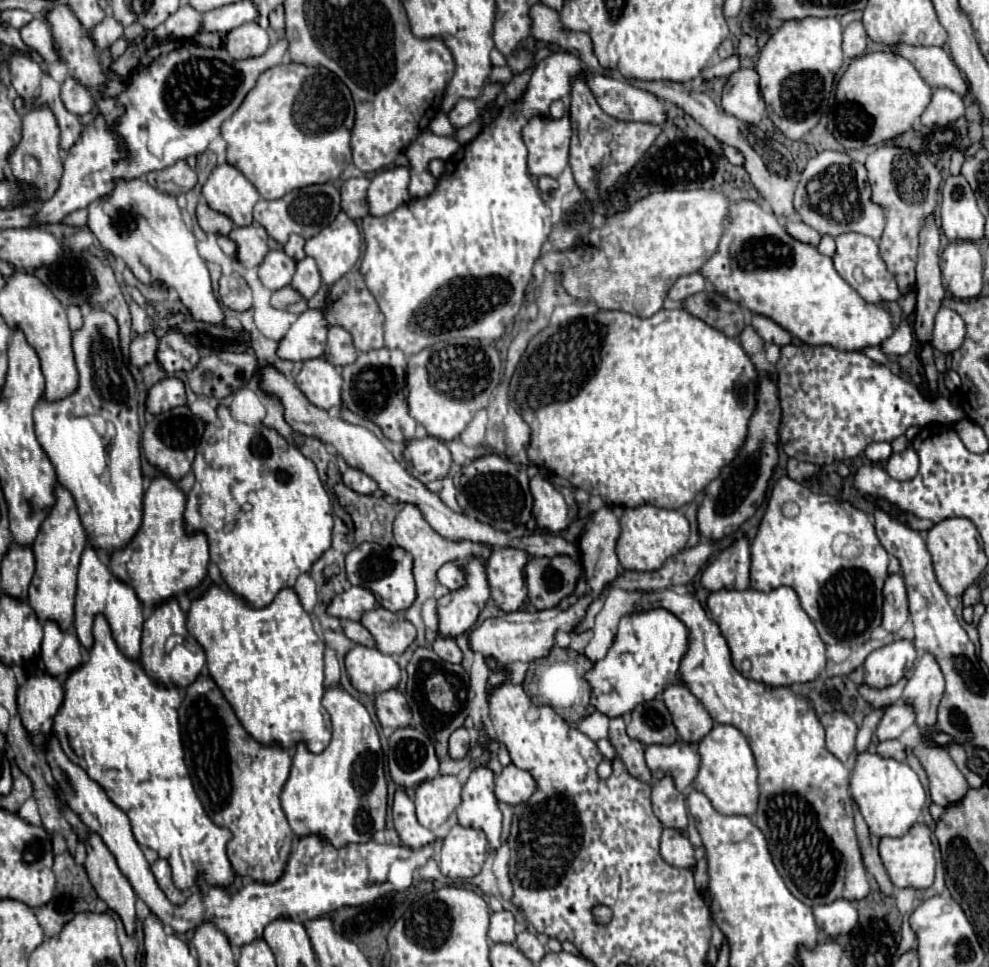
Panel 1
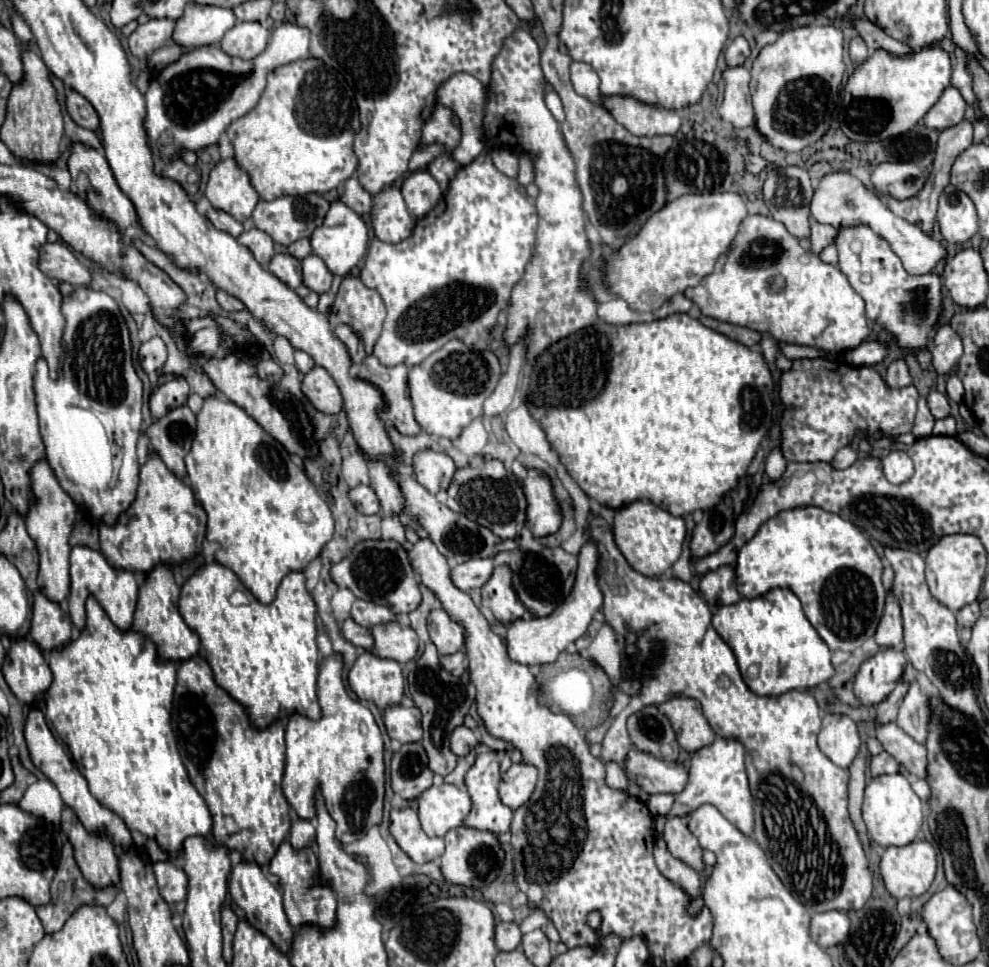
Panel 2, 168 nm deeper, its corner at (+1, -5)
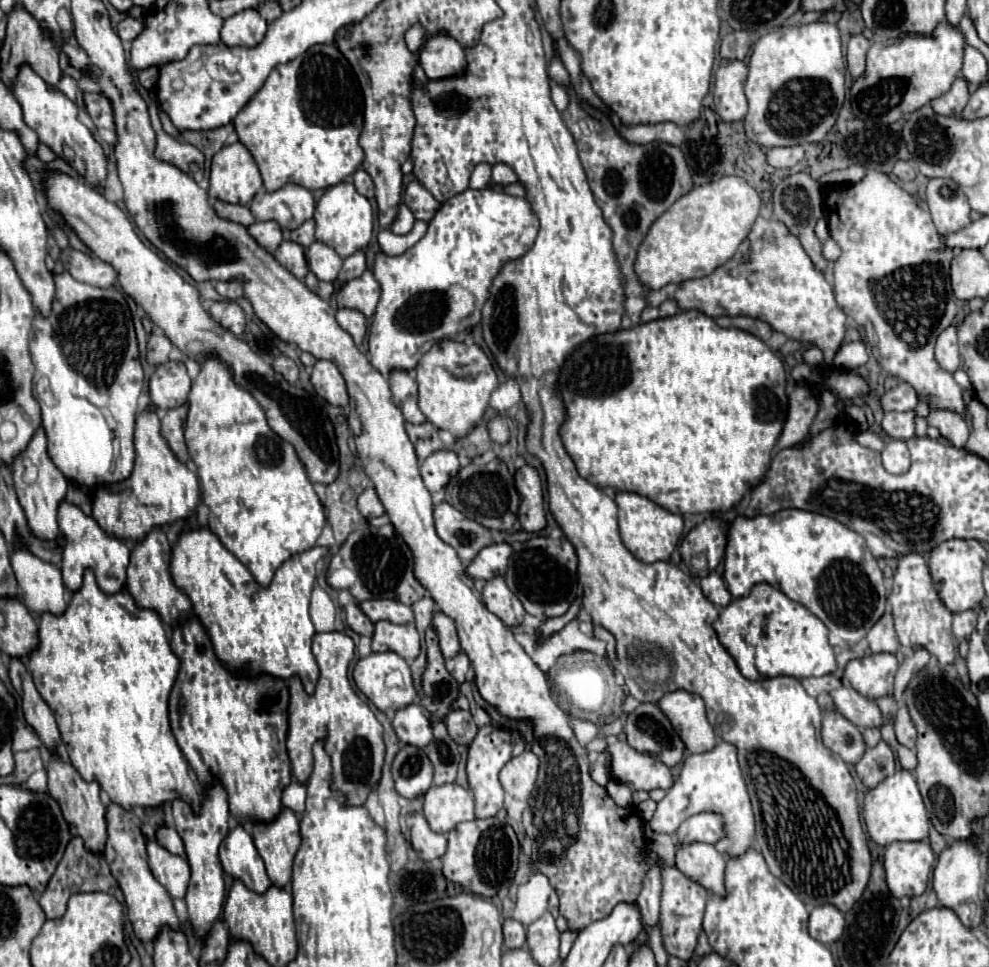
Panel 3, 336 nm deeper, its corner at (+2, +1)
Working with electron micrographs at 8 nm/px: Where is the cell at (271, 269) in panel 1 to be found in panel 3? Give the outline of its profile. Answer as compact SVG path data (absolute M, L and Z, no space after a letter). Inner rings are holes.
M283 241L279 249L275 251L275 257L285 269L289 269L297 279L303 279L309 273L307 259L305 259L305 249L297 245L295 241Z

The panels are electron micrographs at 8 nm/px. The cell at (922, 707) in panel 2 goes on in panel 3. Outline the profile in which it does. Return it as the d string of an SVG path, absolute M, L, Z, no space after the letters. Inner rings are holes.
M905 705L899 707L897 717L895 717L895 737L901 745L913 749L915 747L915 739L917 739L917 731L913 729L913 721L909 721L909 713L905 709Z

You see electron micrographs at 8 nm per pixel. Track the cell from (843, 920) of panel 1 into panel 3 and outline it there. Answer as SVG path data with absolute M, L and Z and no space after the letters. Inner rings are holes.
M819 905L809 915L809 935L825 945L835 943L845 929L845 917L833 905Z

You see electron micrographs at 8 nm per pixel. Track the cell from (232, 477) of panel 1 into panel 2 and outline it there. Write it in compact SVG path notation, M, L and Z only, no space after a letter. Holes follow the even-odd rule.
M208 397L204 399L204 407L196 419L198 427L192 449L186 455L186 469L192 481L194 497L208 515L206 539L216 545L216 563L232 569L262 605L270 605L276 597L280 581L292 571L304 571L306 565L316 559L322 547L332 539L332 513L304 469L290 459L290 453L282 447L282 443L268 435L238 405L218 397Z

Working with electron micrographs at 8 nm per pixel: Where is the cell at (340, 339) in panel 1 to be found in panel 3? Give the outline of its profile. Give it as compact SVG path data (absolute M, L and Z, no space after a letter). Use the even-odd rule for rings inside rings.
M337 309L337 323L353 337L357 345L361 345L365 331L367 331L367 319L357 309Z

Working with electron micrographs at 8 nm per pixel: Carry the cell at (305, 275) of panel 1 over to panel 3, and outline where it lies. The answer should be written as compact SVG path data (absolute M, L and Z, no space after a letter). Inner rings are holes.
M315 241L305 251L309 269L321 279L321 281L335 281L337 273L343 265L343 259L337 255L337 251L321 241Z

